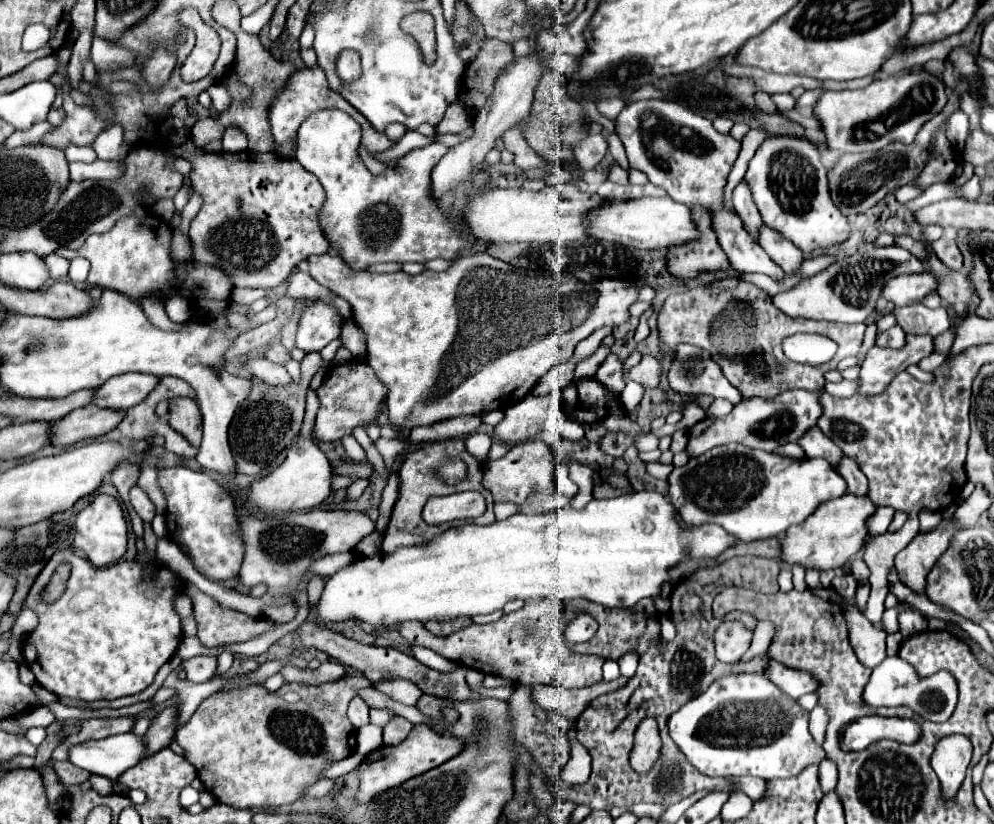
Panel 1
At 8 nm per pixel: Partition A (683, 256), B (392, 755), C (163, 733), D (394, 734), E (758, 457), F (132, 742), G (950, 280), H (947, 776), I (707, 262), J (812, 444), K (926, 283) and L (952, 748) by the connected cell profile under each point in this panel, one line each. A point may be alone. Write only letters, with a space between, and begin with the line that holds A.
A I
B
C
D
E
F
G
H L
J
K

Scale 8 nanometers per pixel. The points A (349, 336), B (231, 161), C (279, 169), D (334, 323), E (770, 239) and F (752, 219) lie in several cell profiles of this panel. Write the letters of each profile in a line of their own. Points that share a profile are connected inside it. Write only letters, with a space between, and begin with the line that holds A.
A
B C
D
E
F

